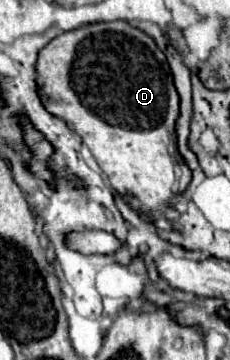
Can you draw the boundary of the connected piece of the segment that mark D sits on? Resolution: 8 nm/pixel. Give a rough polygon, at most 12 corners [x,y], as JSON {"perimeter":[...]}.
{"perimeter":[[127,21],[55,37],[43,105],[117,197],[163,221],[191,183],[165,53]]}

